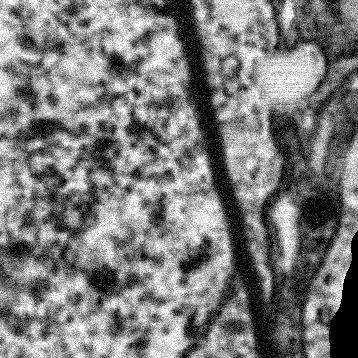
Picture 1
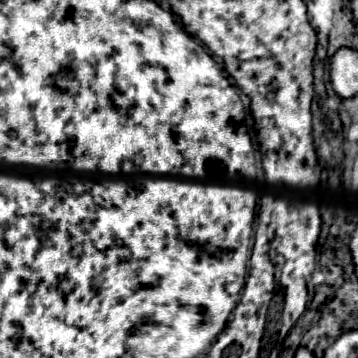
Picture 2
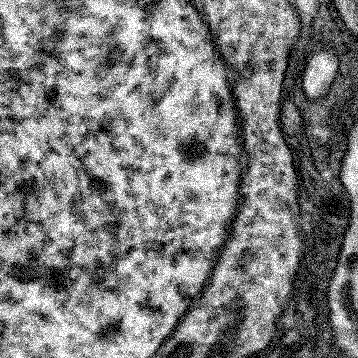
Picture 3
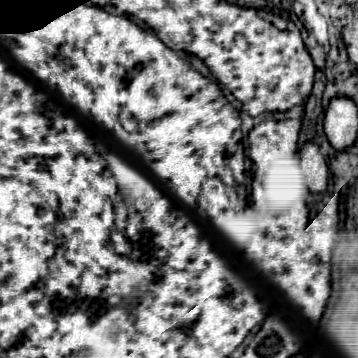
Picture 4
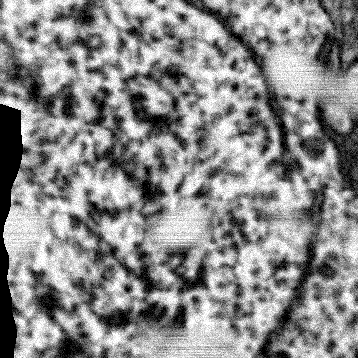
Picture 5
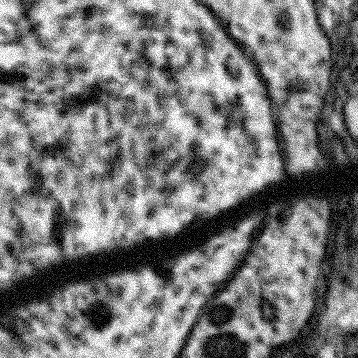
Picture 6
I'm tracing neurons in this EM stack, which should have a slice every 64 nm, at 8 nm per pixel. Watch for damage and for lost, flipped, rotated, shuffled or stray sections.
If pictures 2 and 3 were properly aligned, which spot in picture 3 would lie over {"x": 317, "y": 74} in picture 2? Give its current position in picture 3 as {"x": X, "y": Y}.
{"x": 291, "y": 66}

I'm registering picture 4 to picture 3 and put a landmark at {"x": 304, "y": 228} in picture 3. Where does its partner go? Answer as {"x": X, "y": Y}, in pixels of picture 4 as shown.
{"x": 329, "y": 278}

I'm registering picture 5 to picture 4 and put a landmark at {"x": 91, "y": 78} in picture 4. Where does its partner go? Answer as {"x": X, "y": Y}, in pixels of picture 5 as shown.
{"x": 116, "y": 38}

